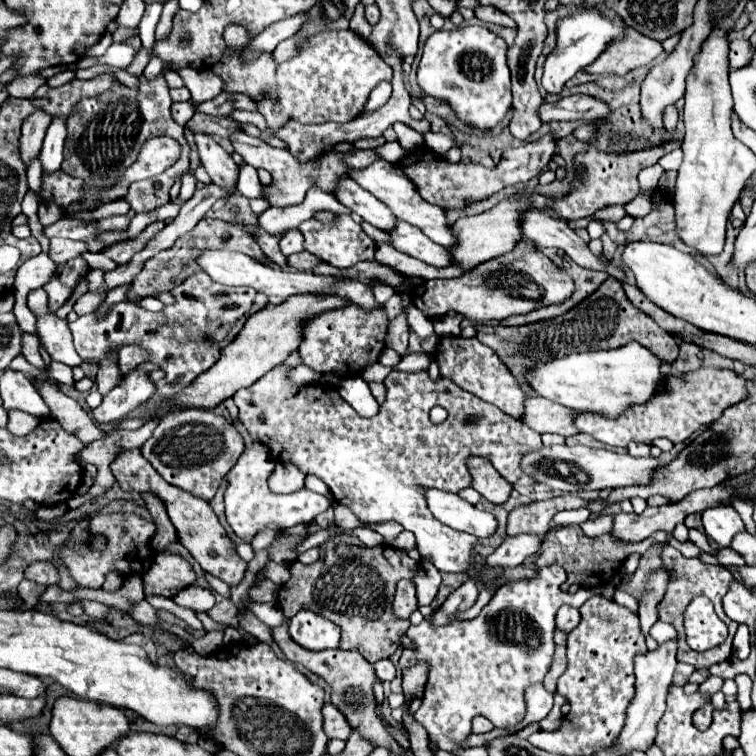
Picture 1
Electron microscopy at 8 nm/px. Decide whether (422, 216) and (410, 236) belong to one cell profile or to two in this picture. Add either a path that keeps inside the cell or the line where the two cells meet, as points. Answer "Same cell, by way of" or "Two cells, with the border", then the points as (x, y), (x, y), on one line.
Two cells, with the border (396, 219), (401, 219), (401, 221), (406, 221), (418, 227), (429, 239), (448, 248)

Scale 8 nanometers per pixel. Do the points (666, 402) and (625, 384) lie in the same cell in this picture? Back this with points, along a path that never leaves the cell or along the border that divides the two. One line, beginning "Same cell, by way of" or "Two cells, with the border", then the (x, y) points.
Two cells, with the border (604, 418), (615, 420), (624, 414), (629, 407), (641, 406), (642, 404), (652, 402), (657, 395), (660, 395), (660, 390), (665, 388)

